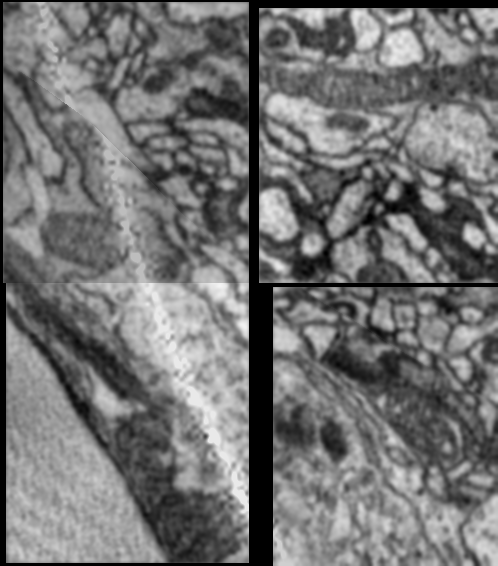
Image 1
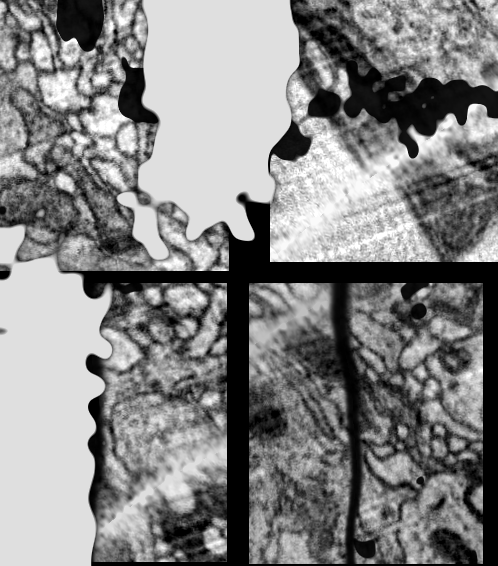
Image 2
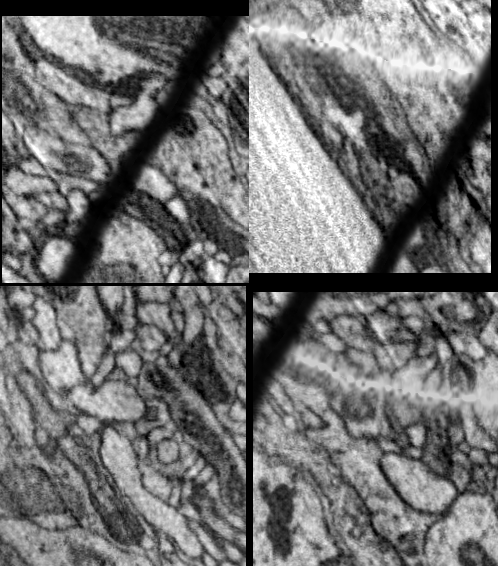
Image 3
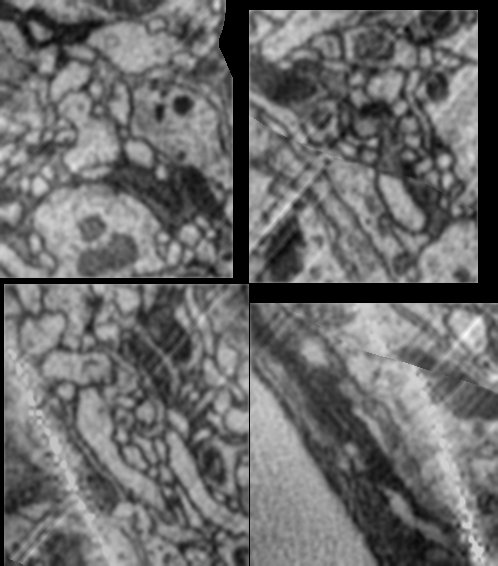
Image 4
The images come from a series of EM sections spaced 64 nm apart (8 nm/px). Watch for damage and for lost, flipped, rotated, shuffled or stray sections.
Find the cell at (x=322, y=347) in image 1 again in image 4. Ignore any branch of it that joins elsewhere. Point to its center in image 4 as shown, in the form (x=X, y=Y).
(x=471, y=328)

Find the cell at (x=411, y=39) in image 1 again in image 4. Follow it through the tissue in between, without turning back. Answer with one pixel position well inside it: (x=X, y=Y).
(x=131, y=49)

